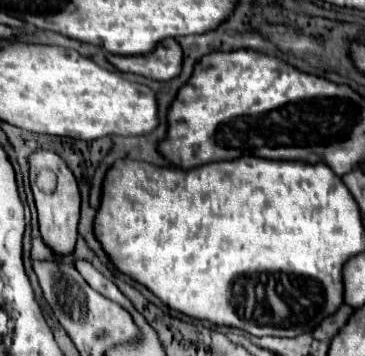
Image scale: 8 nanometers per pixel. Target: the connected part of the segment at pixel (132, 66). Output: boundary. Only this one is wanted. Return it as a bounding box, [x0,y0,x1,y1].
[108,38,182,80]

